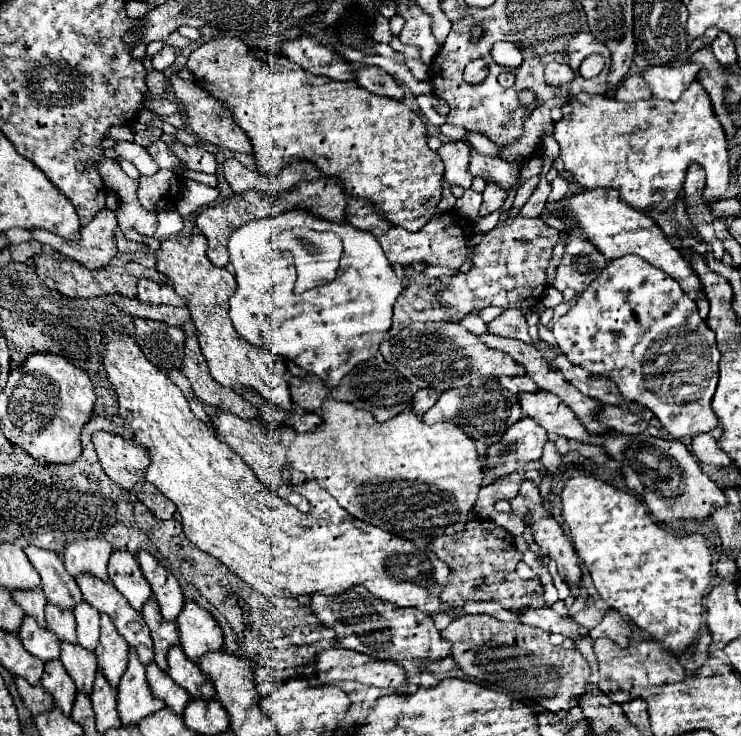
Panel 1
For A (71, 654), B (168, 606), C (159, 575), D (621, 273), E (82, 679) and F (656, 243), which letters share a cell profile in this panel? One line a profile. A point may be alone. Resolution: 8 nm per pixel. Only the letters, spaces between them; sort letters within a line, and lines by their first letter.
A E
B C
D
F

